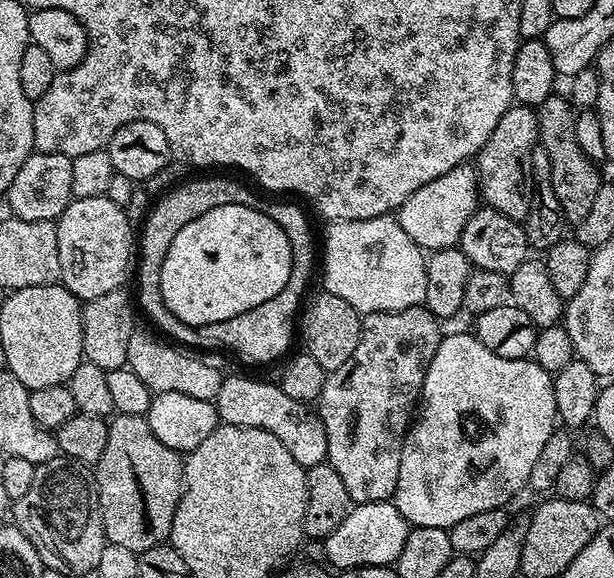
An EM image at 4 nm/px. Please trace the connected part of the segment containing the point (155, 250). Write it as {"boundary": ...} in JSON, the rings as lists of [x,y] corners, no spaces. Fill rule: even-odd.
{"boundary":[[[220,173],[215,175],[218,176],[190,179],[176,186],[164,194],[145,217],[144,227],[141,231],[139,228],[138,231],[136,261],[138,289],[134,291],[136,303],[141,312],[144,310],[148,314],[149,321],[153,323],[149,324],[161,336],[167,337],[177,345],[183,345],[188,349],[199,349],[201,352],[220,351],[225,347],[226,350],[233,351],[238,358],[245,359],[248,363],[266,363],[280,356],[289,347],[292,339],[294,341],[299,312],[305,298],[304,293],[314,269],[314,259],[316,257],[317,260],[318,257],[317,250],[316,253],[314,251],[314,237],[305,213],[296,204],[288,201],[259,199],[248,186],[236,183],[234,178],[222,177],[220,175],[223,174]],[[240,204],[265,212],[286,233],[291,249],[290,279],[286,281],[280,293],[264,301],[262,305],[254,305],[254,309],[246,313],[238,313],[238,317],[230,317],[232,323],[218,321],[214,325],[201,327],[186,325],[178,321],[178,317],[174,317],[174,313],[166,309],[166,301],[162,301],[161,271],[166,252],[170,249],[174,237],[178,237],[178,229],[202,217],[202,213],[208,213],[223,205]]]}

